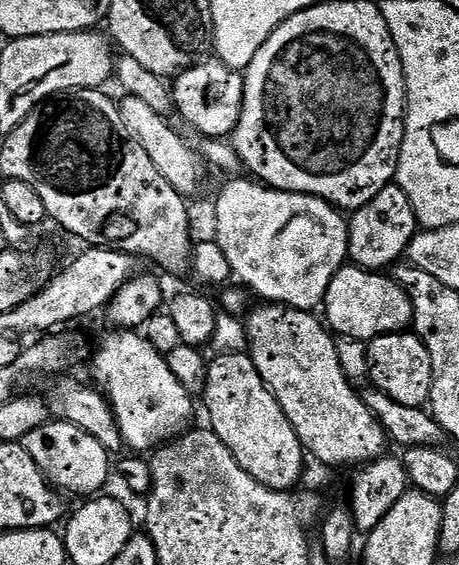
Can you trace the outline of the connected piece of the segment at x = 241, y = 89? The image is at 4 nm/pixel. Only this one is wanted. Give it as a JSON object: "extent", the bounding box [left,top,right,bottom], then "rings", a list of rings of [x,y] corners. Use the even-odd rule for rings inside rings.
{"extent":[171,58,245,138],"rings":[[[216,58],[206,64],[194,63],[172,81],[171,95],[179,113],[207,138],[225,138],[237,127],[241,107],[245,101],[245,77],[240,71],[230,70]]]}

